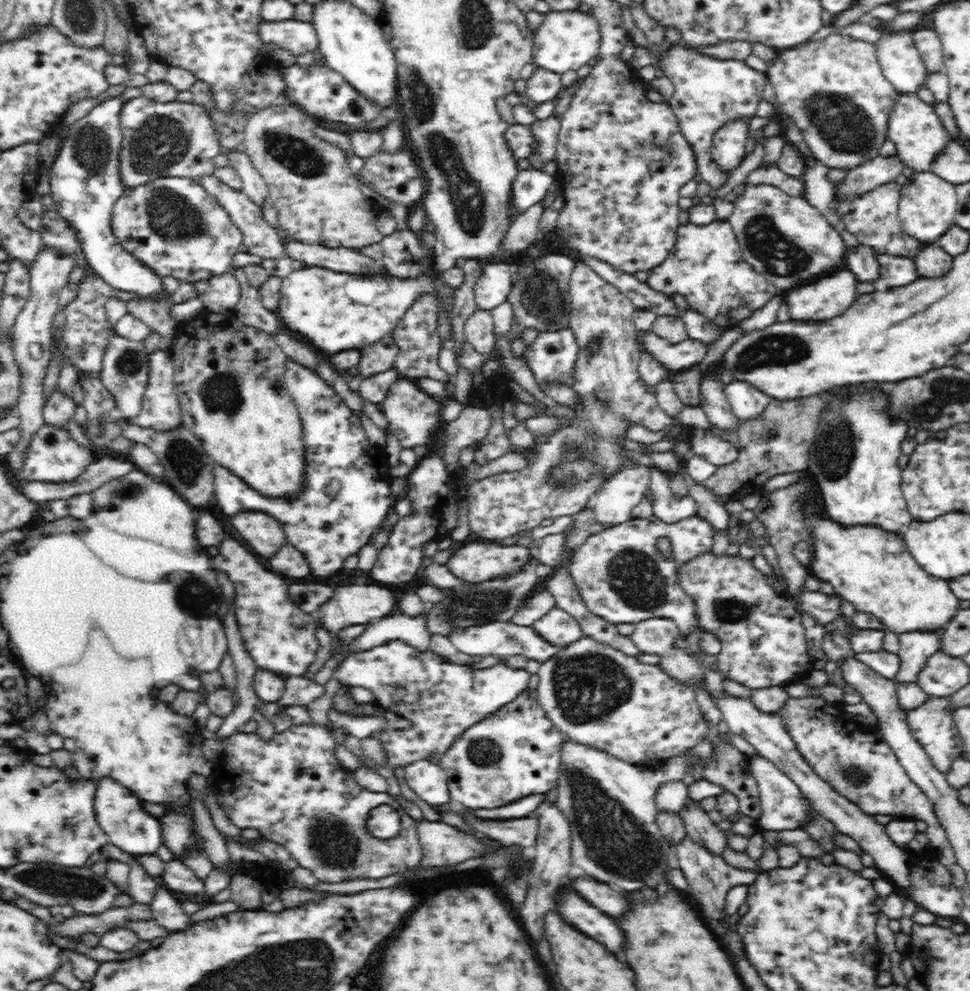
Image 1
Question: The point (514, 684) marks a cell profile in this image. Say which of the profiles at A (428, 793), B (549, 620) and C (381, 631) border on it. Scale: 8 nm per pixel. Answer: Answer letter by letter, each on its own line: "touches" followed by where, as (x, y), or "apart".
A: touches (418, 759)
B: apart
C: touches (388, 640)

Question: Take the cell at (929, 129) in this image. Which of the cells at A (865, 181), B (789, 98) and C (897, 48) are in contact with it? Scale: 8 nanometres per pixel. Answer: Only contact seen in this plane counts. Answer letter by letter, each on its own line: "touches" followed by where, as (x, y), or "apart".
A: touches (900, 160)
B: touches (889, 115)
C: touches (908, 93)

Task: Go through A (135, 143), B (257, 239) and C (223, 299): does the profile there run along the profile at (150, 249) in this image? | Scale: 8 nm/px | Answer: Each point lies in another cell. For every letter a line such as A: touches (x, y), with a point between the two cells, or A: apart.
A: touches (162, 175)
B: touches (223, 208)
C: touches (218, 275)

